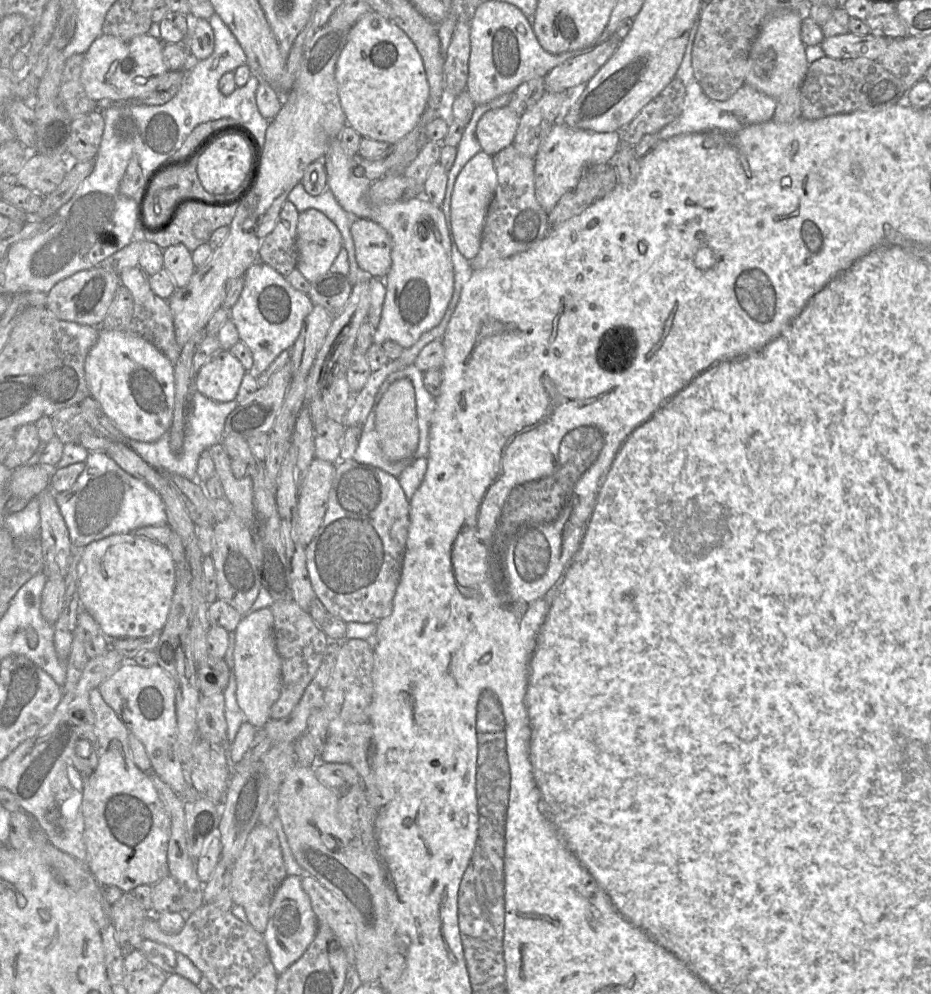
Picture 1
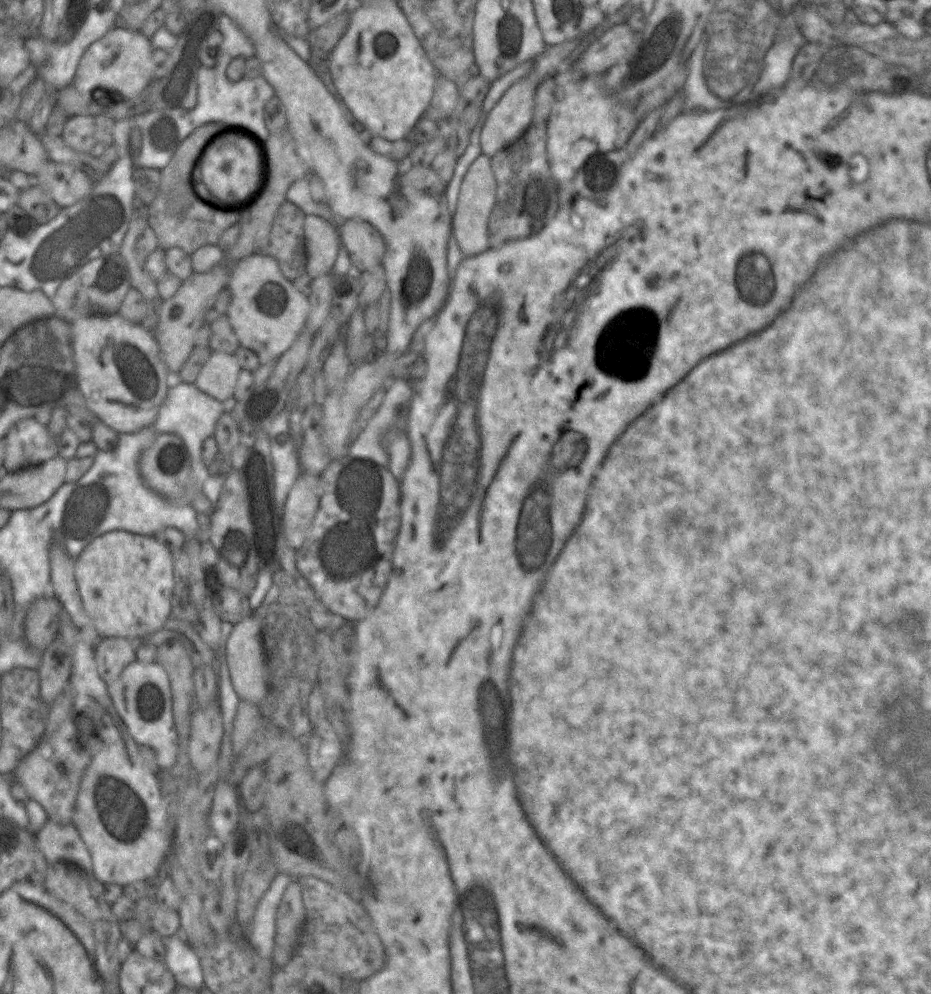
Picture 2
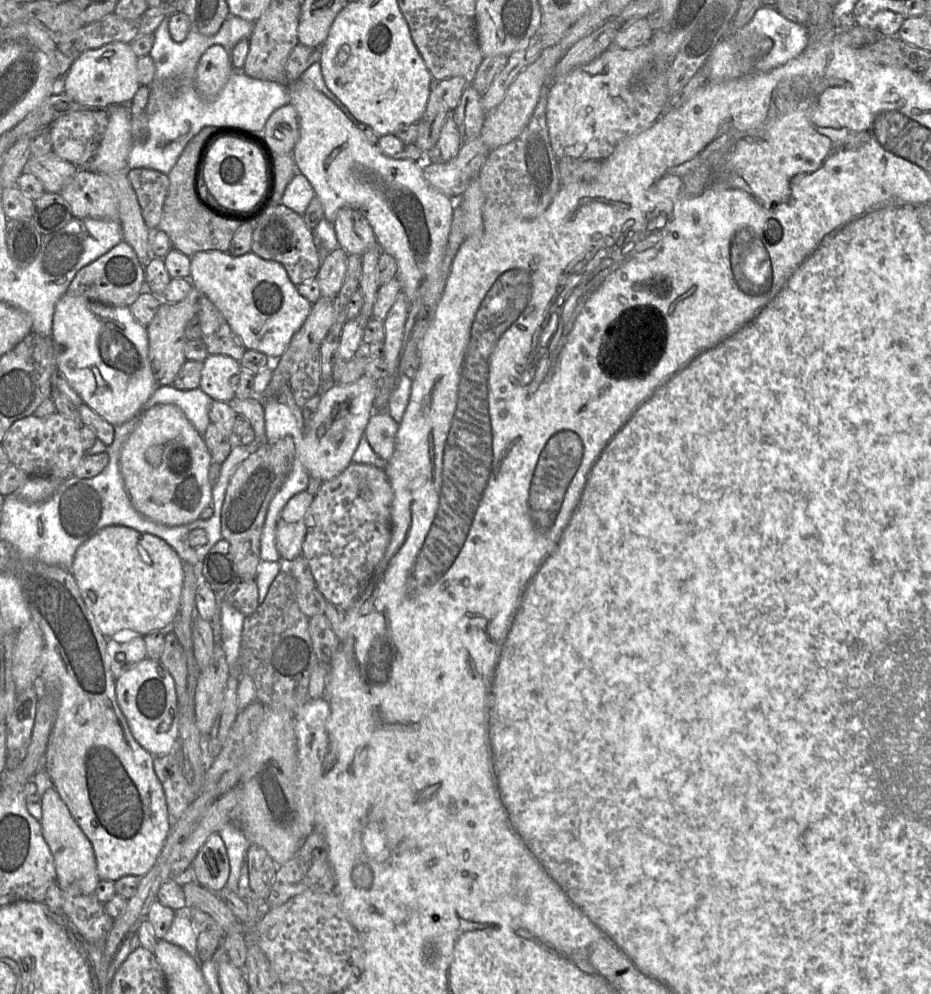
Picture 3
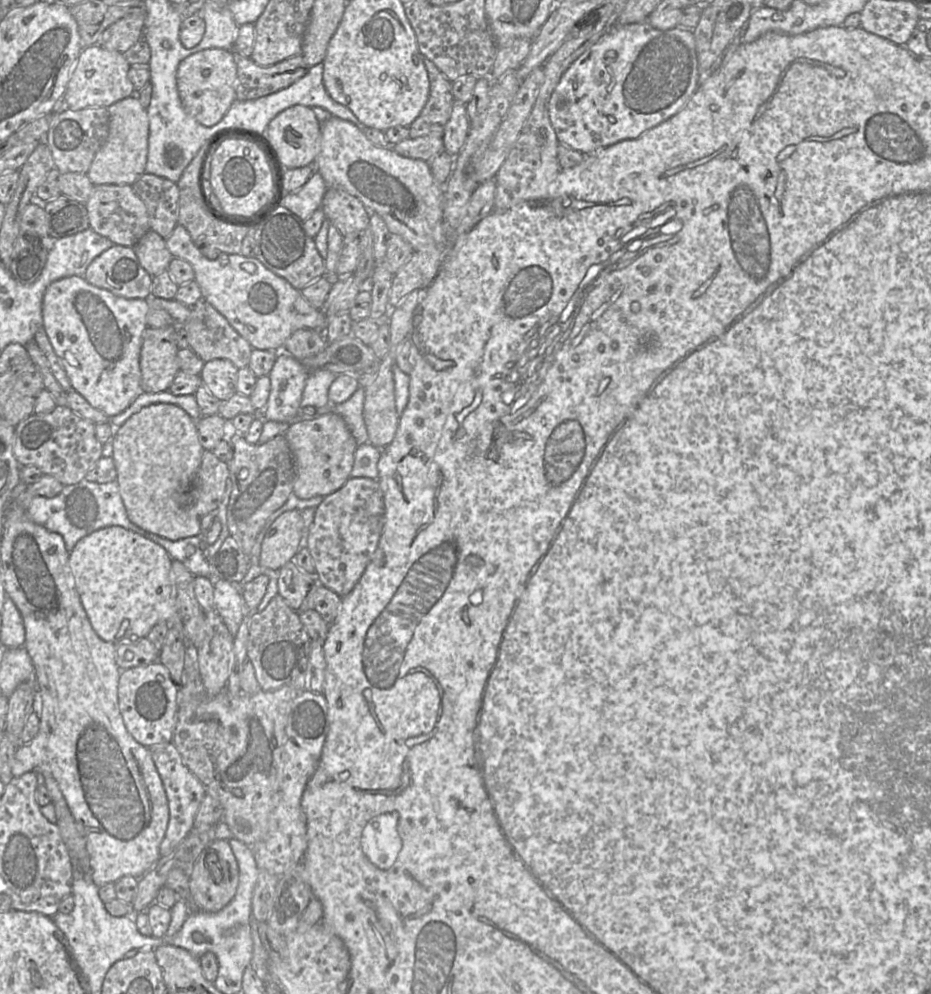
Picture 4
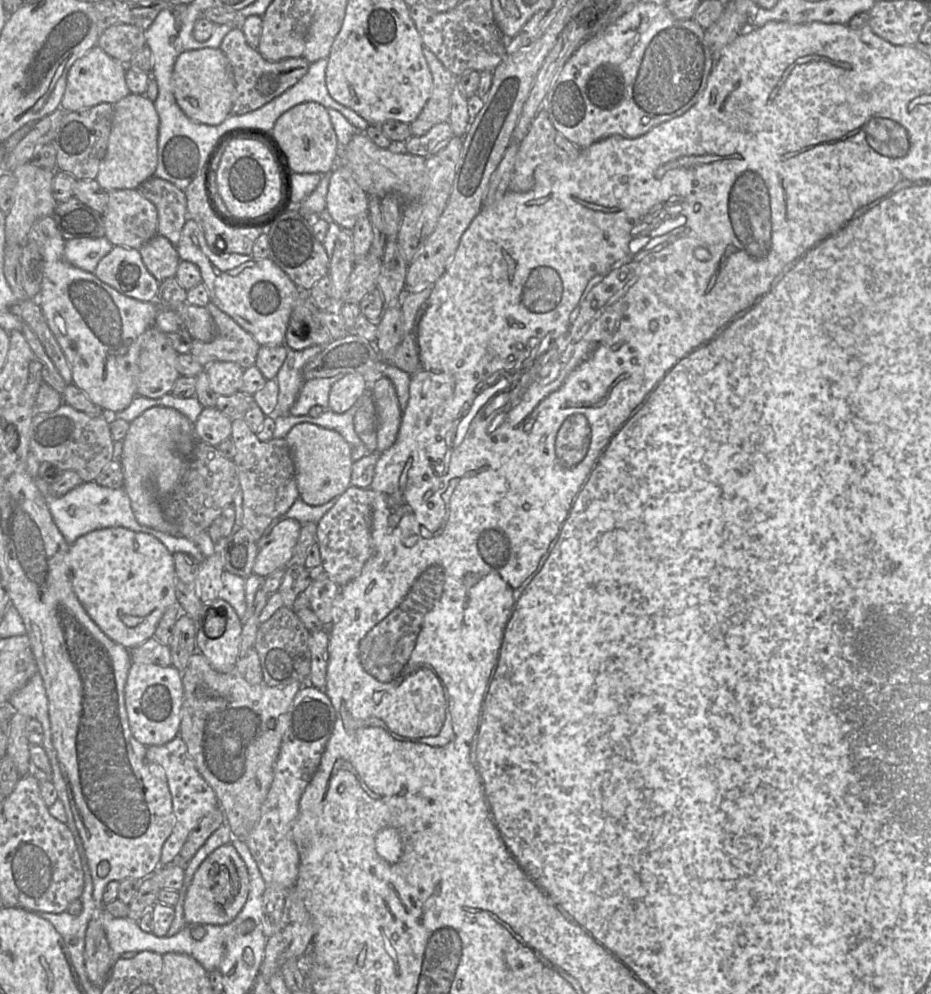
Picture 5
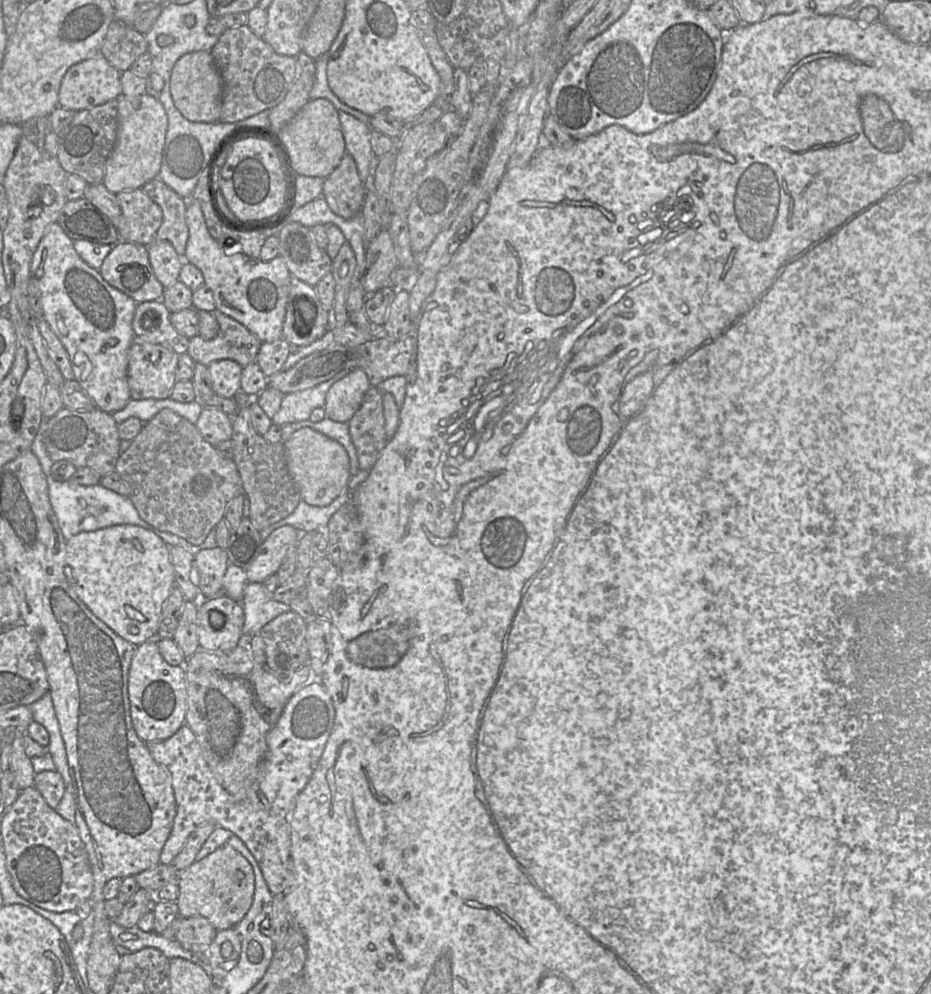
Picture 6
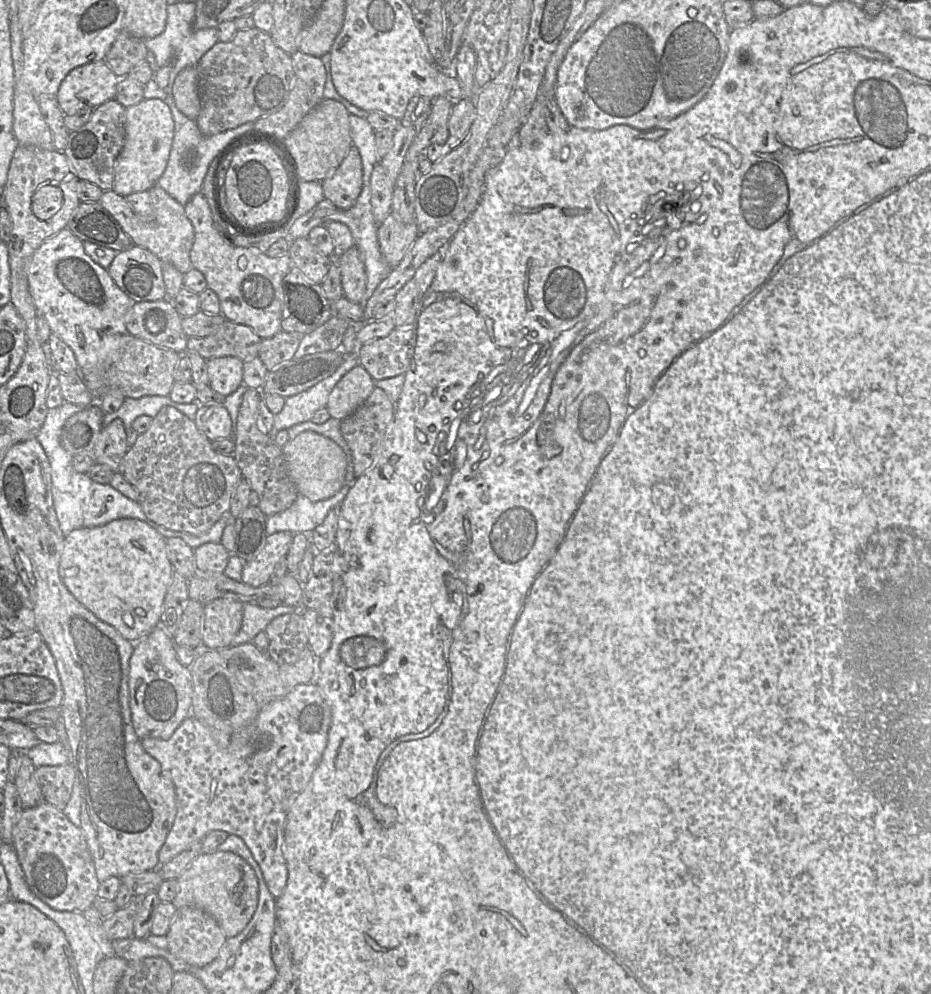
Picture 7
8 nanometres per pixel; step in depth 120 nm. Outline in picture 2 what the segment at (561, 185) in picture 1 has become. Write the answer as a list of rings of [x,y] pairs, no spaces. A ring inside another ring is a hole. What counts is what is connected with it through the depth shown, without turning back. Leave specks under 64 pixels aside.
[[[584,76],[570,95],[555,102],[547,122],[547,155],[550,170],[558,186],[571,180],[582,163],[595,153],[609,152],[622,148],[640,124],[634,109],[627,107],[612,96],[605,88],[603,76]]]

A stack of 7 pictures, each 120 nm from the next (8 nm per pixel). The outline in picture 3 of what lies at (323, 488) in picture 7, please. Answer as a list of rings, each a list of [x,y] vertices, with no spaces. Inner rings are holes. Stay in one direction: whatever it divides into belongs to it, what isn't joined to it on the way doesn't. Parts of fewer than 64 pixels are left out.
[[[364,374],[351,384],[334,384],[321,393],[317,412],[304,430],[300,446],[300,458],[309,475],[320,481],[338,476],[351,463],[352,457],[365,436],[365,430],[373,413],[378,382]]]

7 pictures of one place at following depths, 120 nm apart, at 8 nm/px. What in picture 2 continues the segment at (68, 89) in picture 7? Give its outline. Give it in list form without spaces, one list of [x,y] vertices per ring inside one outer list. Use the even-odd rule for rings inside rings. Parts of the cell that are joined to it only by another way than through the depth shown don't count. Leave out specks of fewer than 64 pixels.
[[[113,27],[94,42],[83,54],[73,79],[72,86],[86,101],[98,102],[99,97],[132,99],[143,93],[153,79],[151,39],[140,31]]]

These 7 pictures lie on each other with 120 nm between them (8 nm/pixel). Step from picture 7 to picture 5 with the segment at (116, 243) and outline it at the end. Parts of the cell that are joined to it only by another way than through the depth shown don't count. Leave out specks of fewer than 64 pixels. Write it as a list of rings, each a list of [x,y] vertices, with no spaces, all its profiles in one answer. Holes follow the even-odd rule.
[[[74,196],[68,201],[57,203],[52,217],[65,241],[105,237],[102,214]]]

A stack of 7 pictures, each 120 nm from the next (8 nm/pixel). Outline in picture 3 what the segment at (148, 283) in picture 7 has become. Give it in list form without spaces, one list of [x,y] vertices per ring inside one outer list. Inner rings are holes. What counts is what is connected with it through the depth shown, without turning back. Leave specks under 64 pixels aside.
[[[121,241],[94,262],[81,268],[66,293],[112,306],[130,307],[145,289],[145,266],[139,261],[134,249],[125,241]]]

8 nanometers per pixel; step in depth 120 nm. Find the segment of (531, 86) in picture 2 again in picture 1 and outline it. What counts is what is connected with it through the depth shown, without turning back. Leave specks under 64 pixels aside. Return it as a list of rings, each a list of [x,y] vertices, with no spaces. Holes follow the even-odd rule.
[[[508,106],[489,110],[480,119],[477,137],[481,150],[493,156],[513,143],[520,116]]]

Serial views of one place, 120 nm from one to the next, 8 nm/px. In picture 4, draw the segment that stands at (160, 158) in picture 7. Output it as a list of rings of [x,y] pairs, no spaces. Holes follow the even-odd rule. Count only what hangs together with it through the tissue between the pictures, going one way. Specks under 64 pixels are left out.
[[[136,94],[112,104],[108,110],[108,137],[96,153],[86,175],[93,185],[133,185],[146,168],[149,136],[147,110]]]

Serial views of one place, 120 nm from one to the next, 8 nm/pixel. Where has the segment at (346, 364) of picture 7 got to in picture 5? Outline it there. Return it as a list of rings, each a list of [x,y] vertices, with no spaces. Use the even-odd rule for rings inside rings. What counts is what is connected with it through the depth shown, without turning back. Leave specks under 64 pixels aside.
[[[340,373],[332,377],[305,380],[289,414],[294,416],[307,415],[313,406],[321,406],[324,409],[329,409],[329,392],[331,386],[346,374]]]

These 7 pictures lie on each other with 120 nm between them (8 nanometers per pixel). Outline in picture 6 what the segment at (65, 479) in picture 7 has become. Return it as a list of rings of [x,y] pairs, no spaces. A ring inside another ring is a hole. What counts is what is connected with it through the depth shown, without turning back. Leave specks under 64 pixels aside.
[[[44,419],[41,426],[39,427],[30,449],[38,458],[43,473],[46,476],[50,503],[65,540],[69,540],[74,535],[84,531],[95,531],[113,525],[131,524],[154,532],[168,546],[181,546],[190,552],[193,556],[195,556],[203,549],[211,549],[217,546],[215,529],[212,529],[209,532],[203,543],[199,545],[193,545],[183,538],[172,533],[161,531],[141,519],[129,496],[122,496],[112,490],[105,488],[100,483],[96,485],[79,485],[68,480],[63,482],[54,480],[51,476],[51,467],[53,465],[53,461],[49,457],[43,441],[45,420],[46,419]]]

